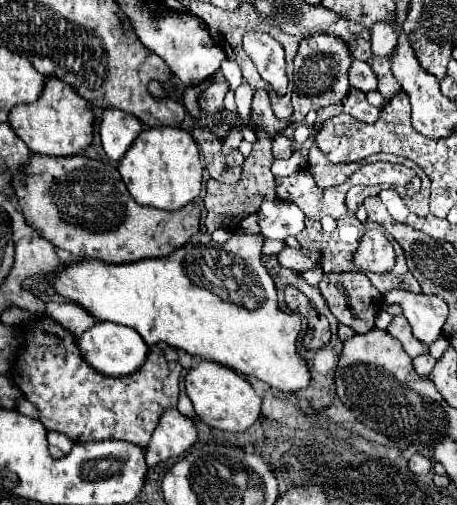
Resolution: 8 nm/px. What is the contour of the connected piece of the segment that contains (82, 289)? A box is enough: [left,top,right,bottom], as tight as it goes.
[52,233,310,393]

